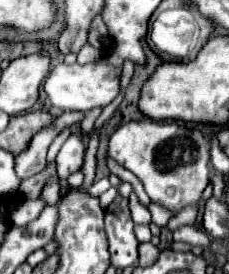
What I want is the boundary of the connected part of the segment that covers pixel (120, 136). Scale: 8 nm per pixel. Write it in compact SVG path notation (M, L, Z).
M155 120L127 122L111 134L107 154L143 182L153 202L175 212L199 202L201 192L209 184L209 148L203 134L193 126Z

